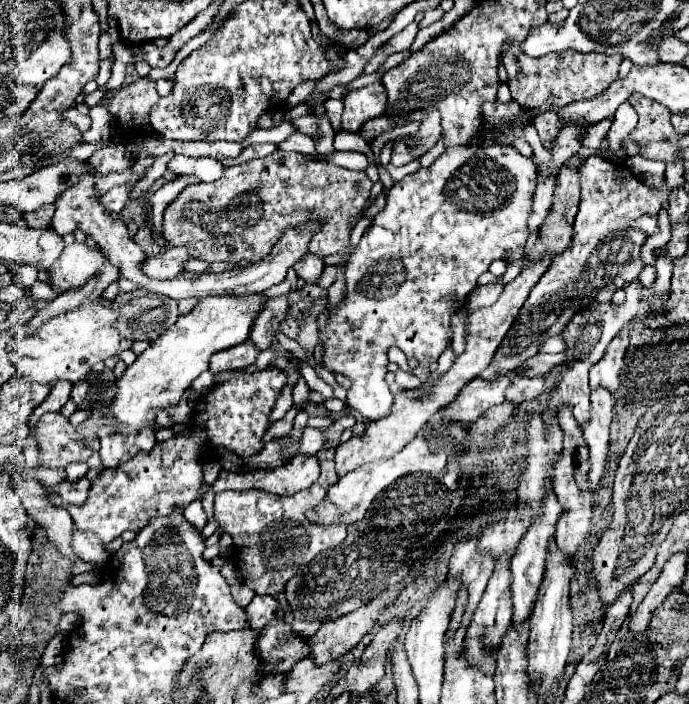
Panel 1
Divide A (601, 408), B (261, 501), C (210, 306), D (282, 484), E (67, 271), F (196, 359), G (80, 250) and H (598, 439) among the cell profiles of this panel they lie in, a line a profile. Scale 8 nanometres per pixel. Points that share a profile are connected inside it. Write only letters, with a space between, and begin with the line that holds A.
A H
B
C F
D
E G

